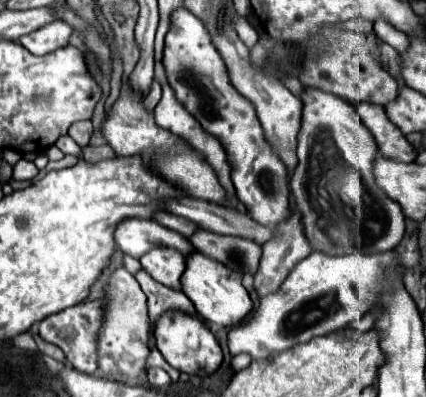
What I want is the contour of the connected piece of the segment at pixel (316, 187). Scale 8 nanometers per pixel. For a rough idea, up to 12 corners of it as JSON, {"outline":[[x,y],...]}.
{"outline":[[304,87],[290,189],[326,255],[394,249],[356,107]]}

